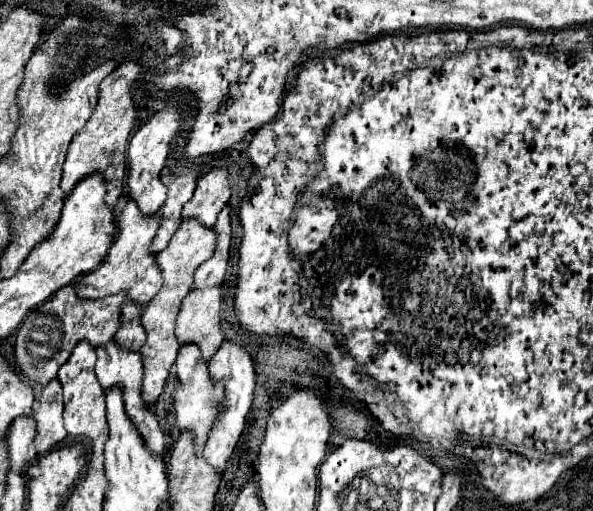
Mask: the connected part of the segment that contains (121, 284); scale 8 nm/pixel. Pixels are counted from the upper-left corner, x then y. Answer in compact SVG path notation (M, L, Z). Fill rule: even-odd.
M128 203L118 217L118 235L116 243L110 245L110 251L106 253L106 259L100 263L98 269L92 273L82 275L72 283L76 287L76 295L82 299L100 299L108 295L126 293L126 299L136 305L146 305L162 287L162 273L154 261L154 255L150 253L150 243L160 227L160 215L144 217L136 203Z

